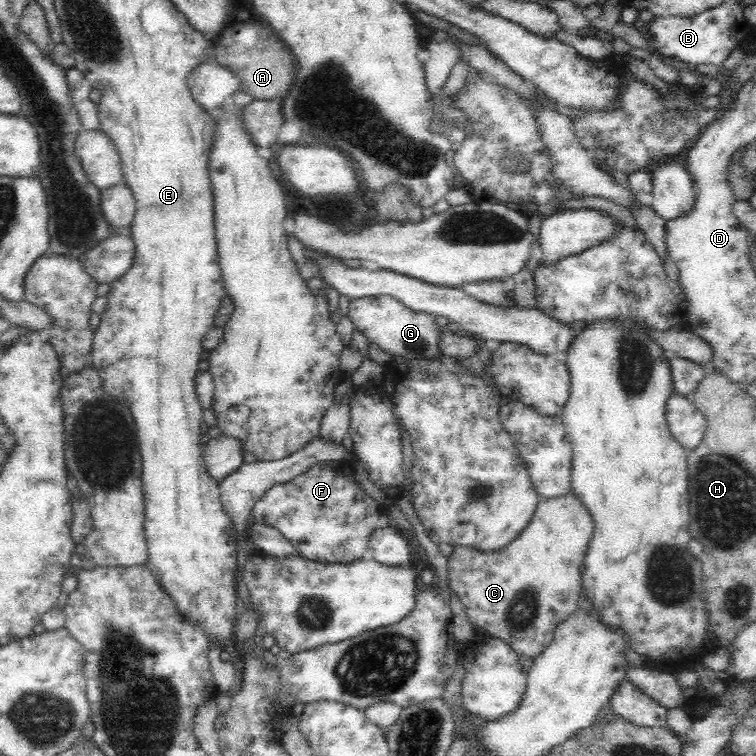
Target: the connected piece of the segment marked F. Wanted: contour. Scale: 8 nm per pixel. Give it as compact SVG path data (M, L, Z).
M349 460L314 464L292 481L272 486L254 506L251 519L278 529L294 545L296 554L308 560L330 564L350 564L354 560L360 560L367 556L370 534L378 528L390 527L390 516L386 514L384 506L362 489L362 485L355 480L353 470Z

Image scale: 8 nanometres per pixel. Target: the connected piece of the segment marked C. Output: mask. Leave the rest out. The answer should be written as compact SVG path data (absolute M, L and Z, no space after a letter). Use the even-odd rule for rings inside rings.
M574 492L552 500L540 500L532 520L510 544L497 551L455 546L447 557L449 588L462 601L468 621L484 635L507 641L518 654L532 661L554 638L554 631L584 605L582 565L593 535L593 520Z

